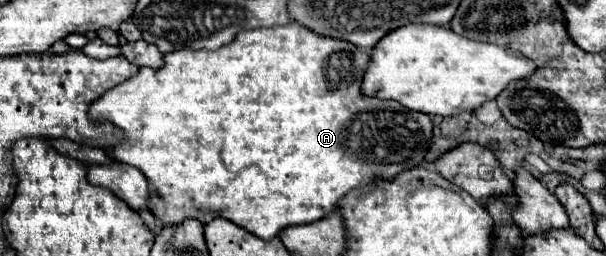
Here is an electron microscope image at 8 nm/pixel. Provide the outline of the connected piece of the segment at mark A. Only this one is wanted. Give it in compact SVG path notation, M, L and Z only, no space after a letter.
M291 21L287 25L271 27L271 29L241 31L229 45L223 45L215 51L209 51L209 49L171 51L165 55L165 65L161 69L141 67L133 79L127 79L115 89L109 89L107 93L103 93L99 101L91 105L91 115L99 117L101 121L113 121L117 127L125 131L125 141L113 149L107 149L107 153L111 153L115 161L137 167L147 177L149 189L151 189L151 197L149 197L149 203L153 207L151 211L155 217L159 217L161 223L181 223L187 217L199 219L201 223L209 223L215 217L223 217L261 239L273 239L287 227L315 223L327 217L329 213L337 211L339 199L343 199L343 195L347 195L351 189L365 187L369 183L375 183L377 179L391 181L401 171L415 169L425 161L425 155L433 139L431 117L419 111L411 111L397 101L381 101L377 97L365 97L361 93L361 83L369 63L371 63L371 55L361 47L355 47L353 43L347 43L343 39L331 39L331 37L319 35L303 27L301 23Z

